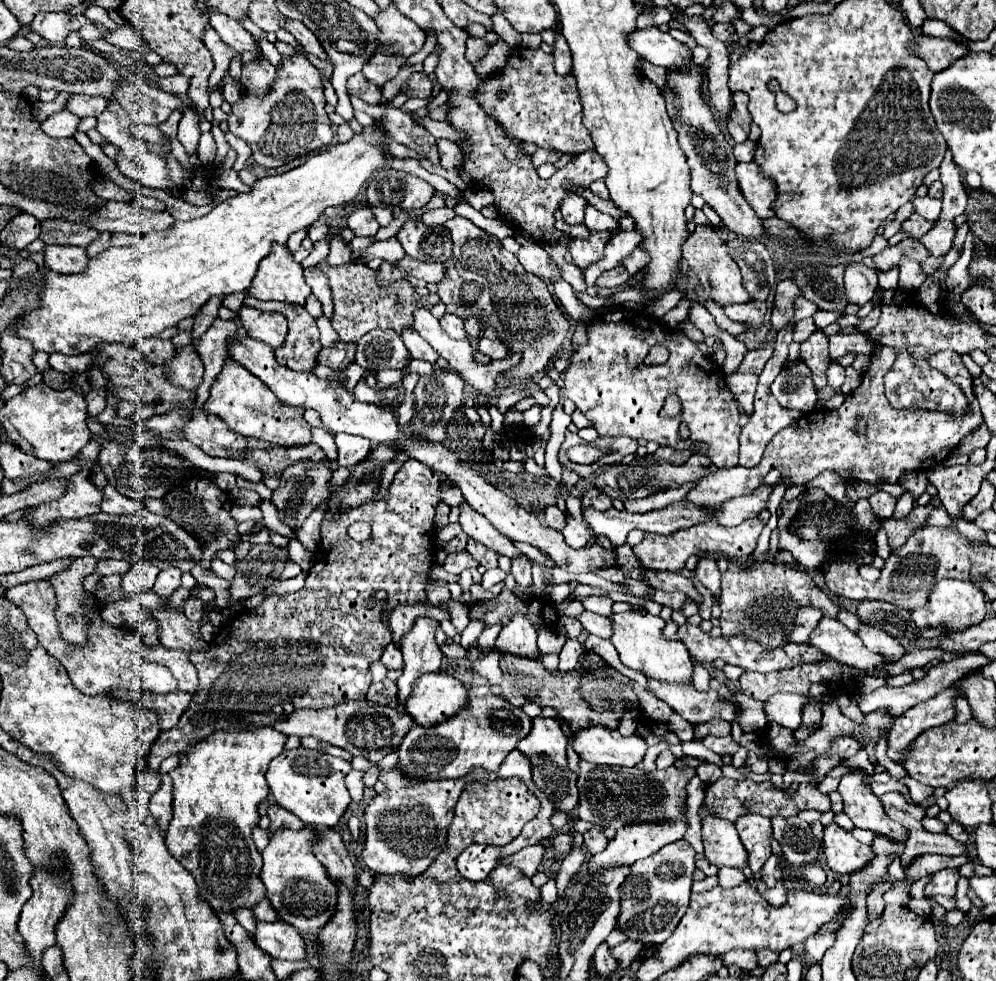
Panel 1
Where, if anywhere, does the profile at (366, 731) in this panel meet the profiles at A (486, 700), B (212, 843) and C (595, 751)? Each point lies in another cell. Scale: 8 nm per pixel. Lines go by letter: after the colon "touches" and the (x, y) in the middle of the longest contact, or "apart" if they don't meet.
A: touches (404, 737)
B: touches (280, 731)
C: apart

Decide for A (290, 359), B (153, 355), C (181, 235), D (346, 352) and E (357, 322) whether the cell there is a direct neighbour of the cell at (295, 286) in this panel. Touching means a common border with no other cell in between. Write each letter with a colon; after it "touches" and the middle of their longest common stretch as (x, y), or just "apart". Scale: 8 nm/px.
A: touches (274, 300)
B: apart
C: touches (261, 260)
D: apart
E: apart

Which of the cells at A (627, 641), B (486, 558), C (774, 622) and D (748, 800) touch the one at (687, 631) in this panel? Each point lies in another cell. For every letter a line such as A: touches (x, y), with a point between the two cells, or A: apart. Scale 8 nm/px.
A: touches (688, 650)
B: apart
C: touches (755, 640)
D: apart

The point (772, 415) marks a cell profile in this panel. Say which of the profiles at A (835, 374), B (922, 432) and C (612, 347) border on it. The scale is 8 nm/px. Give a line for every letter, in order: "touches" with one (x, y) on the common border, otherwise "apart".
A: apart
B: touches (768, 443)
C: touches (738, 446)

